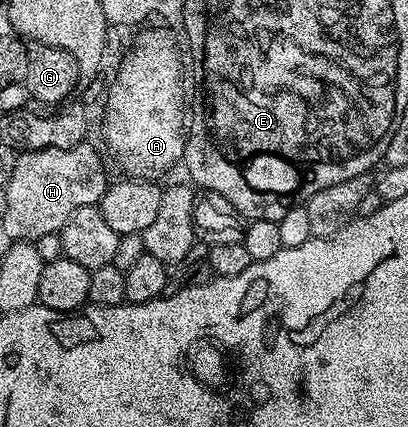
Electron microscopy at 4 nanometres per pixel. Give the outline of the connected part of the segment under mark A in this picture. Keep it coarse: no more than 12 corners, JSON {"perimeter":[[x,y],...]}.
{"perimeter":[[139,30],[104,95],[126,177],[183,162],[188,91],[178,43]]}

